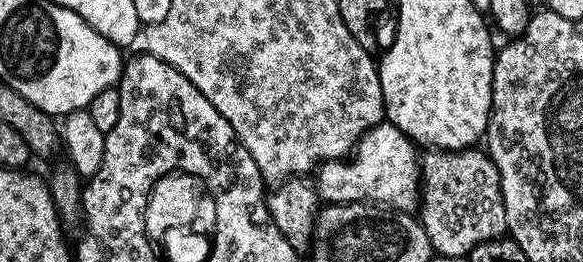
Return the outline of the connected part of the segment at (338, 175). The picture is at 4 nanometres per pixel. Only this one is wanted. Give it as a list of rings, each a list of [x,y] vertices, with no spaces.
[[[388,122],[377,124],[362,134],[352,158],[327,160],[316,169],[318,197],[325,204],[372,202],[399,212],[412,213],[418,207],[421,187],[421,166],[416,150],[414,141],[403,135],[395,125]]]

